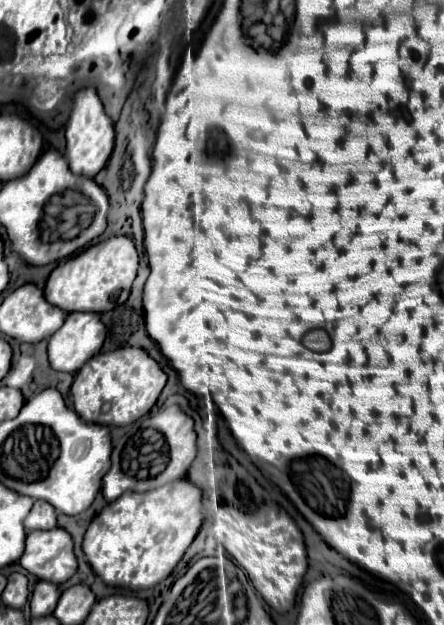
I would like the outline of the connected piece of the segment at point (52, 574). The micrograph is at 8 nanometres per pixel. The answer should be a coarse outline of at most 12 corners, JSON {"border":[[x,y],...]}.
{"border":[[33,531],[19,563],[61,585],[77,573],[71,535]]}

